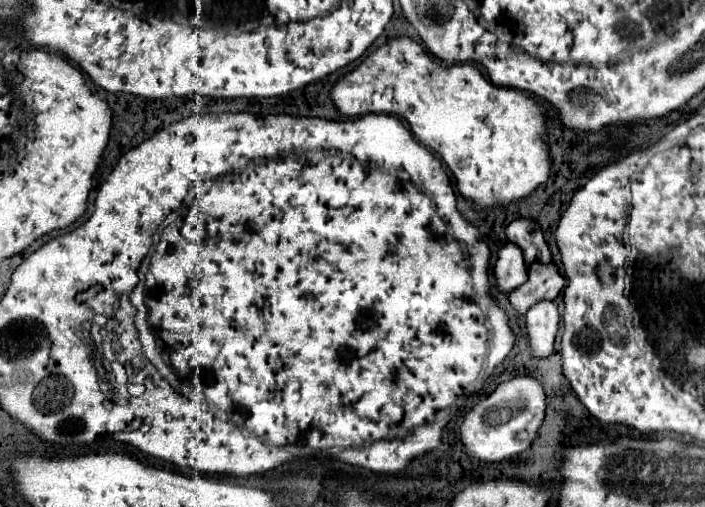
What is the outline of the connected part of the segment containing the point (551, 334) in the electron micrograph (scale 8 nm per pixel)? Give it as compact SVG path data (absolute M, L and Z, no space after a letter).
M540 302L526 314L526 330L530 338L532 358L548 358L554 352L554 340L558 332L558 306L556 302Z

